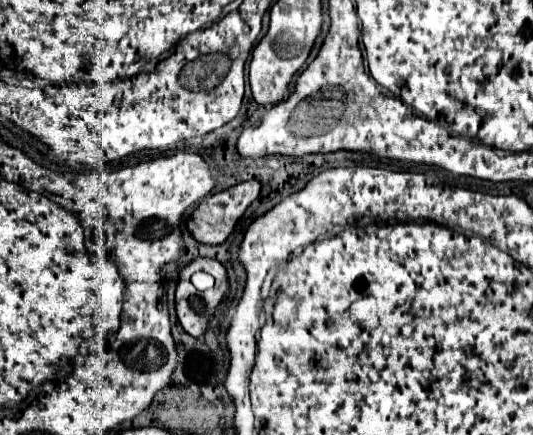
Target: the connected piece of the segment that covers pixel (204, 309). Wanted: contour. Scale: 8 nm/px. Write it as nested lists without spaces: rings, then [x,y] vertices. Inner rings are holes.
[[[194,258],[190,264],[186,264],[186,266],[180,270],[180,278],[178,278],[178,284],[176,284],[174,302],[176,302],[178,322],[182,324],[182,328],[184,328],[190,336],[200,338],[200,336],[206,332],[208,322],[210,322],[210,318],[214,316],[214,312],[216,312],[218,304],[222,302],[220,298],[224,296],[224,292],[226,292],[226,290],[228,290],[228,276],[226,276],[226,270],[224,270],[224,266],[222,266],[218,260],[214,260],[214,258]],[[199,271],[212,274],[212,276],[214,276],[214,280],[216,280],[214,288],[204,290],[204,292],[198,292],[198,290],[192,286],[190,276]]]

